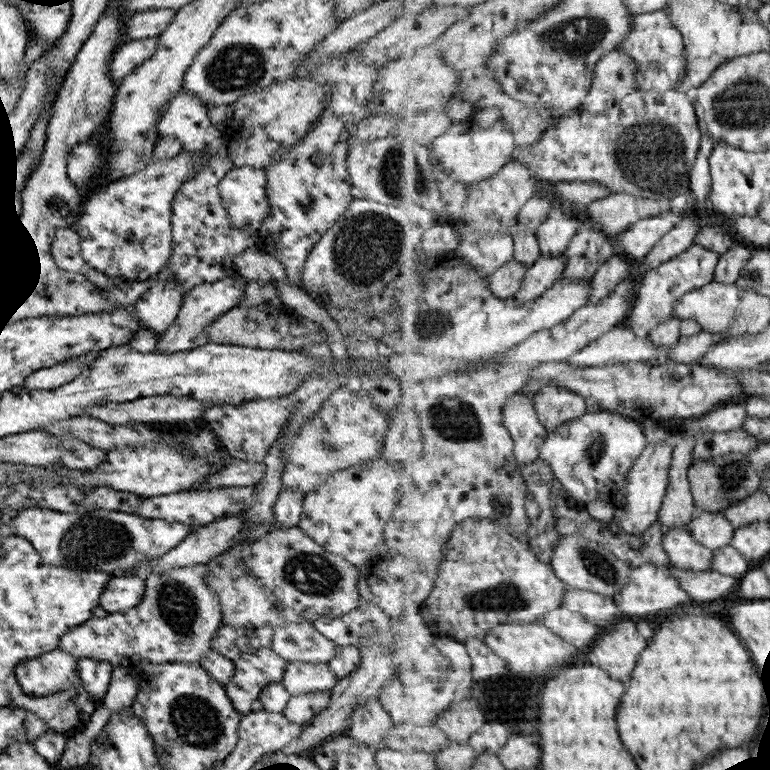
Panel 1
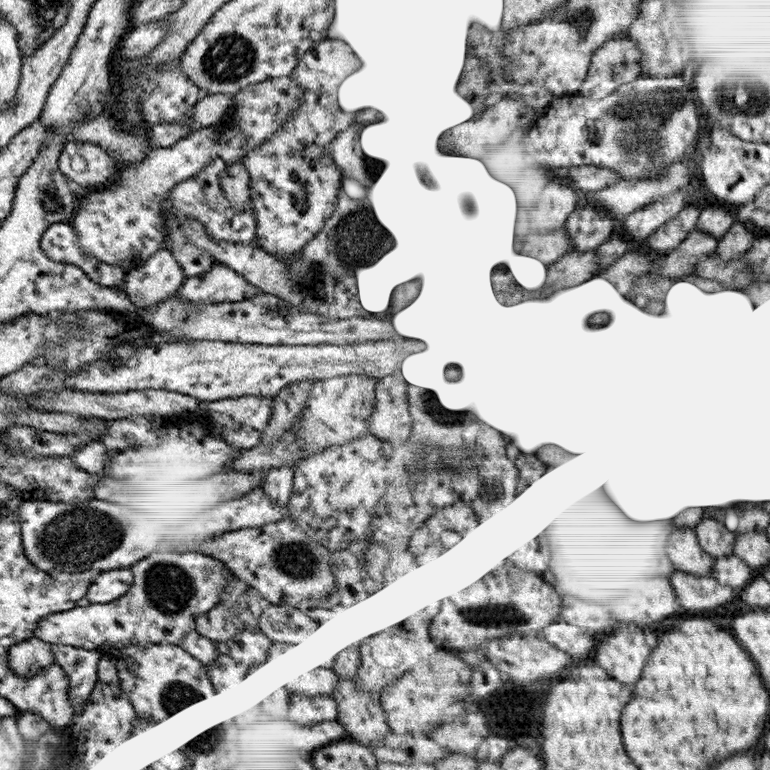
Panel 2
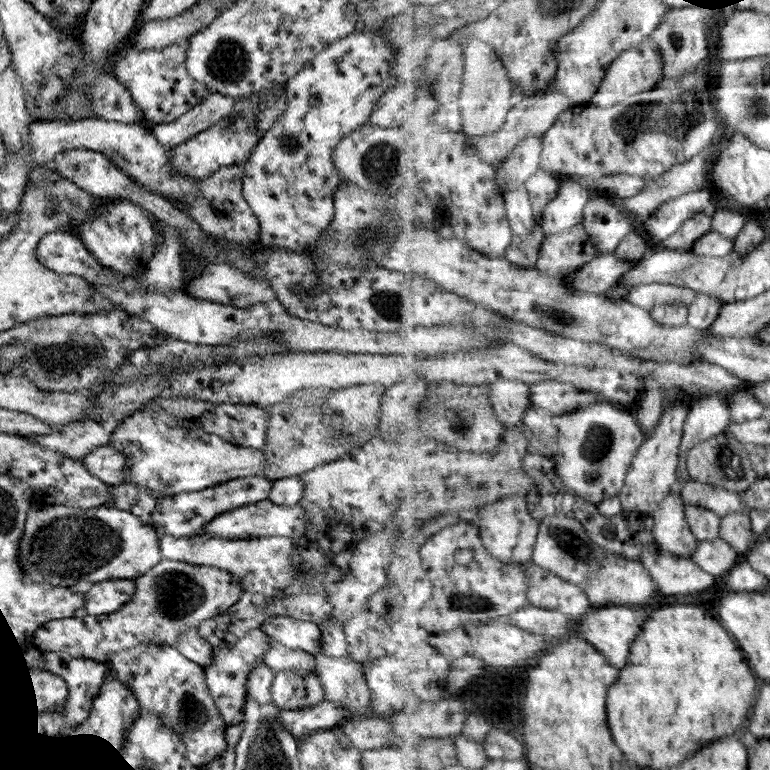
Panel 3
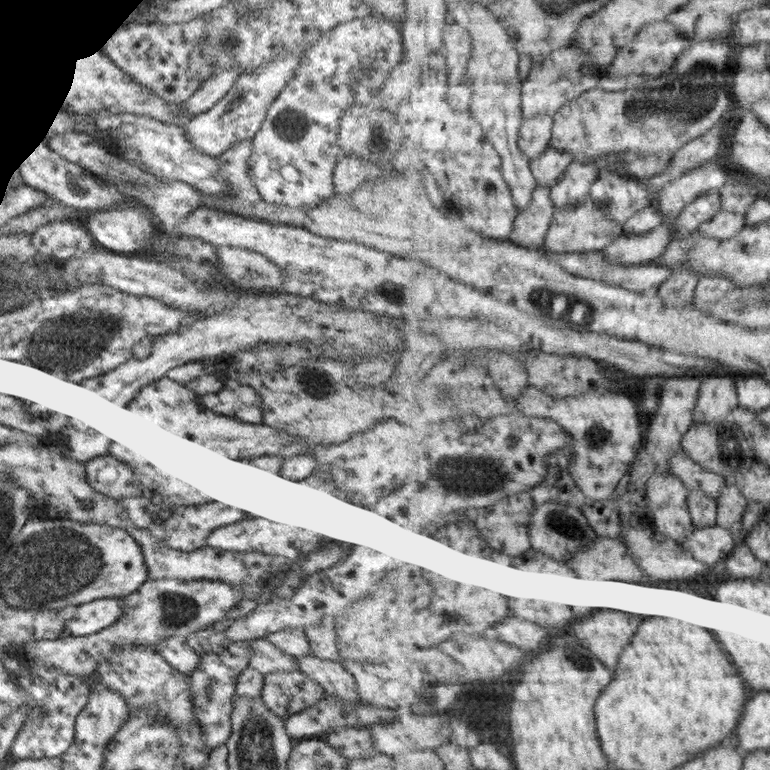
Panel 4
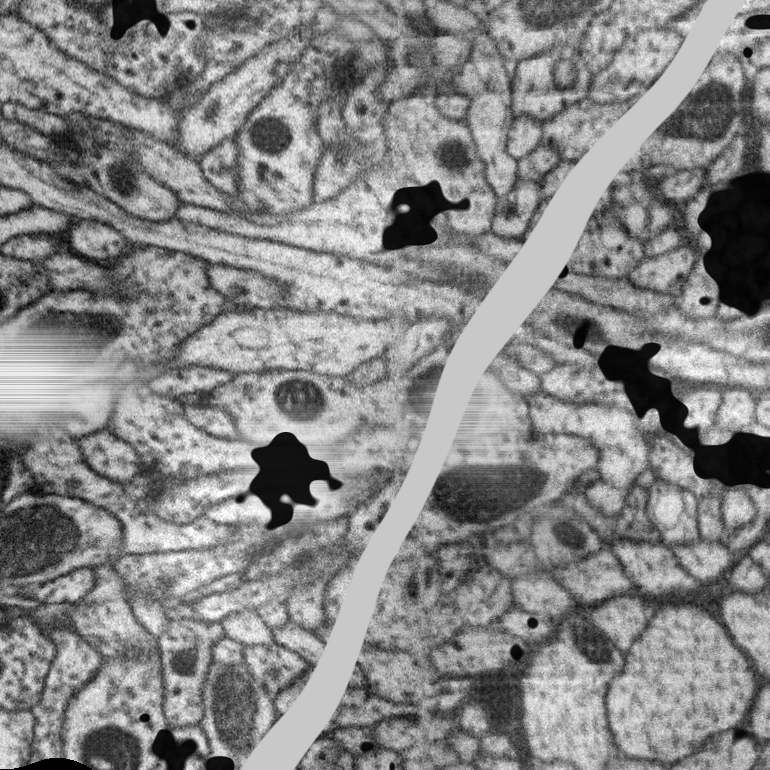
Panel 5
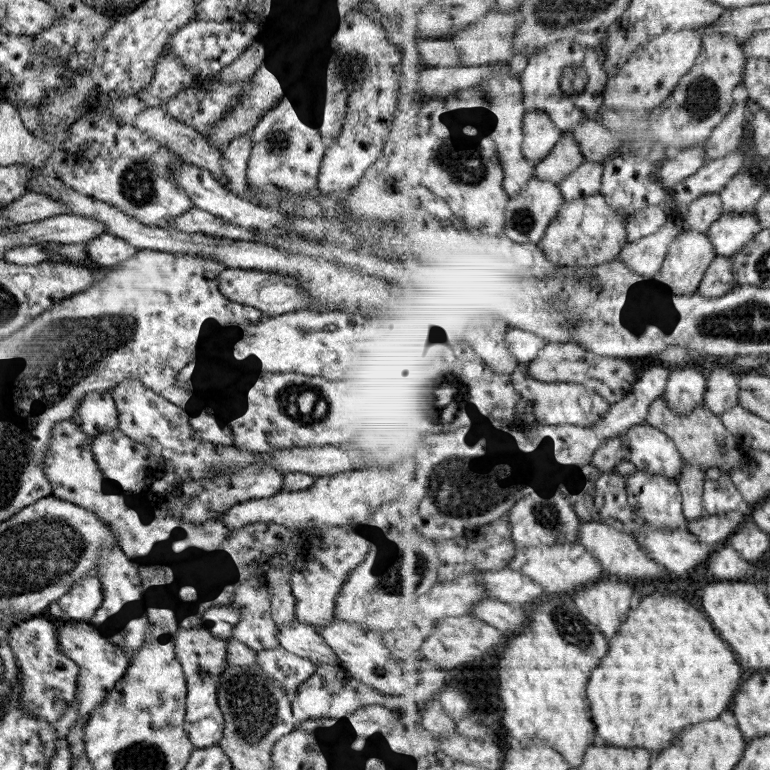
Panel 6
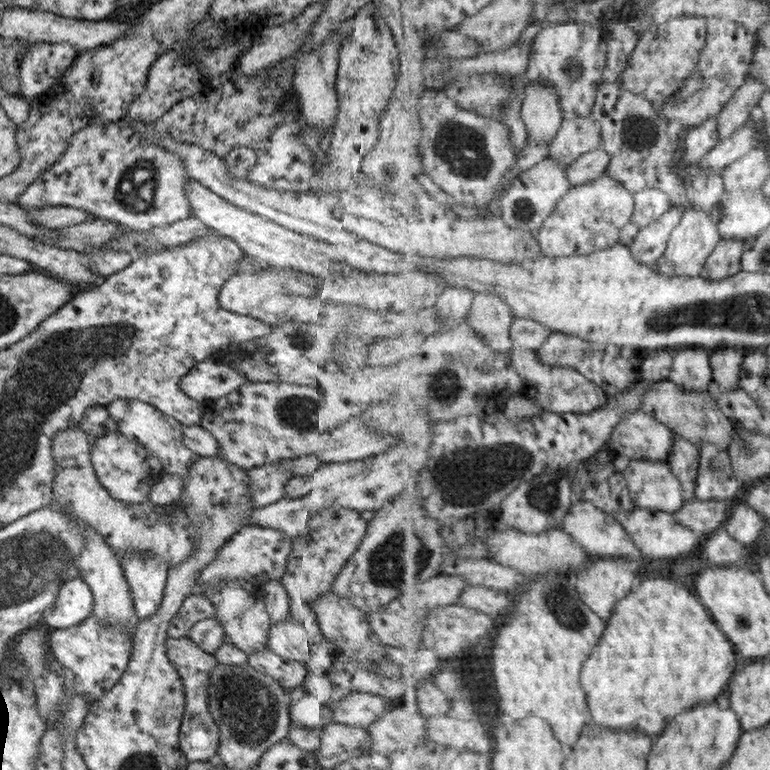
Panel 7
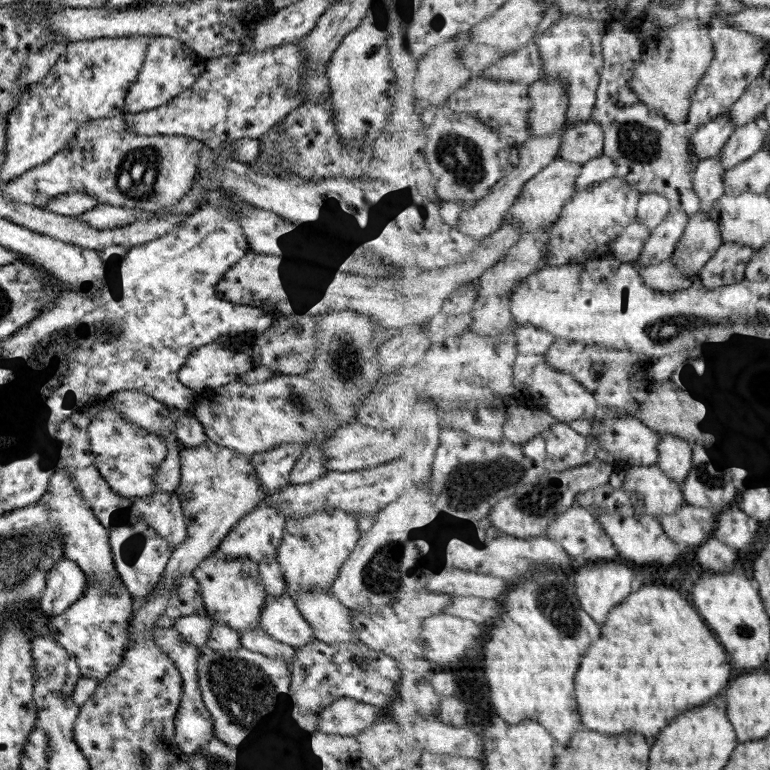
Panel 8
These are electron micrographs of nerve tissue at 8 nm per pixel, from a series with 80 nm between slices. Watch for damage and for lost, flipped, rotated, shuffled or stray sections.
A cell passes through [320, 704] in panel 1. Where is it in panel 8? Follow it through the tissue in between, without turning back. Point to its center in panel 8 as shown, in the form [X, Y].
[256, 639]

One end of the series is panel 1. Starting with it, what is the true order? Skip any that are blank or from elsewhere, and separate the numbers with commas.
1, 2, 3, 4, 5, 6, 7, 8

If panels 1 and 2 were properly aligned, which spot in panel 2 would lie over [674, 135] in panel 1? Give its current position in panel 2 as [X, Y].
[666, 124]

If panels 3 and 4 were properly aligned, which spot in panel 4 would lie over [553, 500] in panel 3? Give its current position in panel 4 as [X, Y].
[555, 492]

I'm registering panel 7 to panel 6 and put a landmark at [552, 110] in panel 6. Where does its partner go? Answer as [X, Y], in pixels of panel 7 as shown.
[553, 100]

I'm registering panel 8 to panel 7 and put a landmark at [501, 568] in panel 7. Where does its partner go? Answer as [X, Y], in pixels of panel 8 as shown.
[500, 578]

